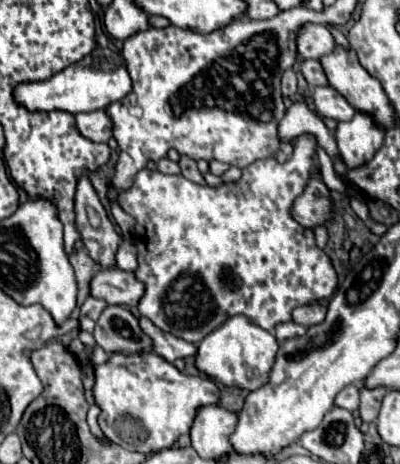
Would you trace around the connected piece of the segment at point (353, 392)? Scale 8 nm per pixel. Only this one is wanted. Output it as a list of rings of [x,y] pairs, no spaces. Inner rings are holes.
[[[347,385],[343,391],[339,391],[339,395],[335,397],[335,405],[343,407],[347,411],[357,411],[359,407],[359,389],[357,385]]]

